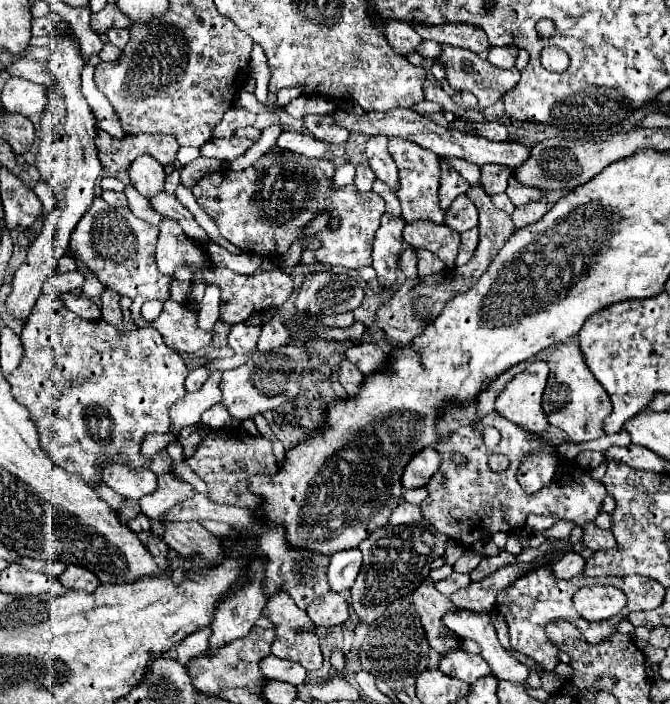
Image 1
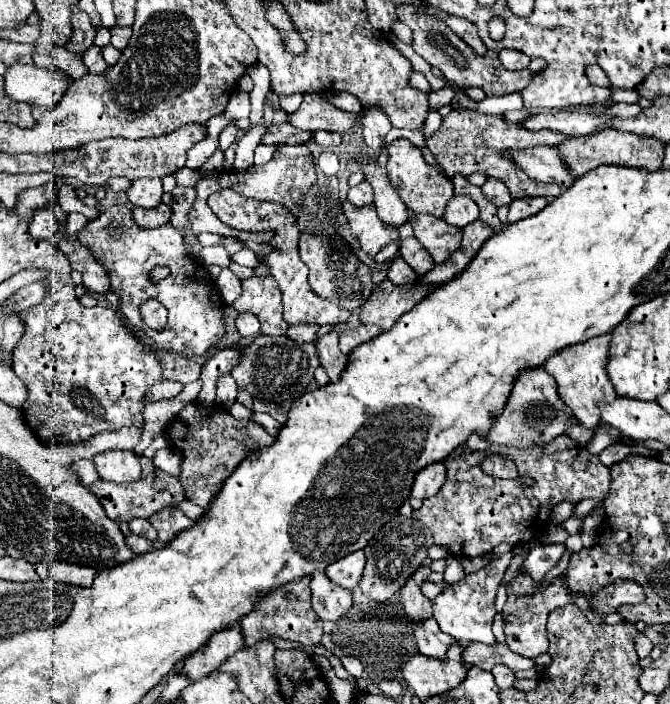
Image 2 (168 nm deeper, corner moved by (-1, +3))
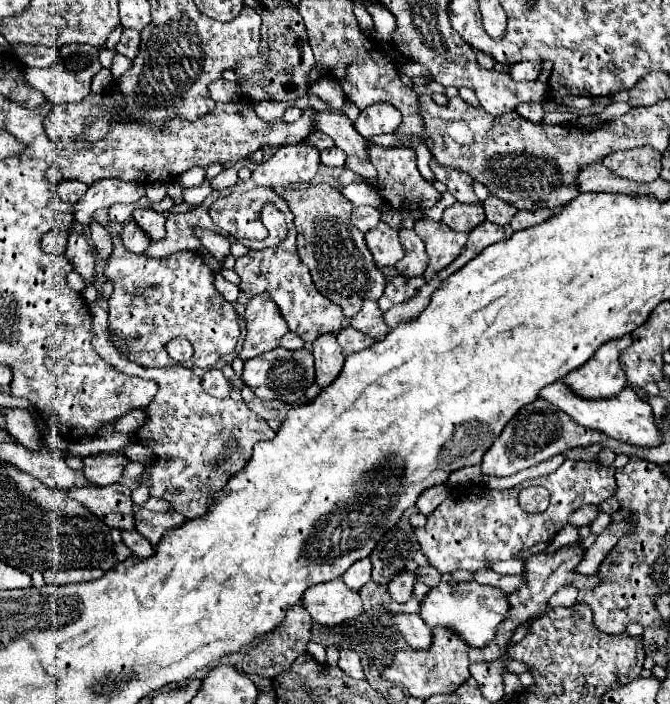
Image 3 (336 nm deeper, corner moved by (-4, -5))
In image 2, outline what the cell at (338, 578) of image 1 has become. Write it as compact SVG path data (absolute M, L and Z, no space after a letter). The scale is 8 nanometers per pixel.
M359 550L359 552L345 556L343 560L339 560L339 564L331 564L331 568L327 568L327 576L335 584L351 590L359 584L363 568L365 568L365 554L363 554L363 550Z

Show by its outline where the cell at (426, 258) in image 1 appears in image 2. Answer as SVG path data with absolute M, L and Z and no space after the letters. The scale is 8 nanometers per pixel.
M409 236L409 238L401 240L399 254L419 276L423 276L425 272L429 272L435 266L429 252L419 244L419 240L415 236Z

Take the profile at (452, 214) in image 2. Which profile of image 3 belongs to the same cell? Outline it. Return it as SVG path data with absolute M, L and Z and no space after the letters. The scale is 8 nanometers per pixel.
M452 204L450 208L444 210L442 222L454 228L456 232L470 232L474 230L480 222L484 222L484 210L482 204Z

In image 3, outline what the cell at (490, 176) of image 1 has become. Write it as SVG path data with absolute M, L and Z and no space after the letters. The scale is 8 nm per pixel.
M488 196L484 200L484 212L486 212L486 220L496 222L500 226L506 226L518 210L512 204L506 204L504 200L498 200L496 196Z

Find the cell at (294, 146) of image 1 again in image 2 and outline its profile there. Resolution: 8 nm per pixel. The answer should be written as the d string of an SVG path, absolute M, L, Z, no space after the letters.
M259 144L259 146L255 148L255 164L267 164L267 162L271 160L271 156L273 156L275 148L277 148L277 146L267 146L267 144Z

